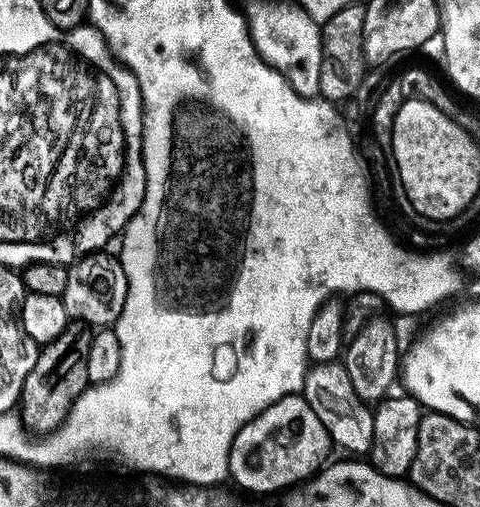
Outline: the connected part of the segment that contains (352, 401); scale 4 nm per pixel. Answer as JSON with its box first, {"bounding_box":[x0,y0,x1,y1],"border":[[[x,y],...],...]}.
{"bounding_box":[303,361,373,456],"border":[[[340,361],[310,365],[305,372],[303,396],[323,420],[334,447],[342,446],[349,456],[368,455],[373,445],[373,415],[355,392],[355,384],[351,384],[351,376]]]}

